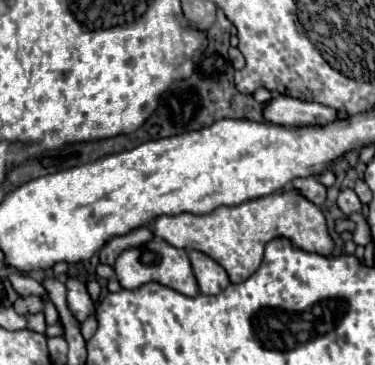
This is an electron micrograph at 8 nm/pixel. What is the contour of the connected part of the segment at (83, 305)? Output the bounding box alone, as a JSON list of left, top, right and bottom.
[66,279,94,323]

